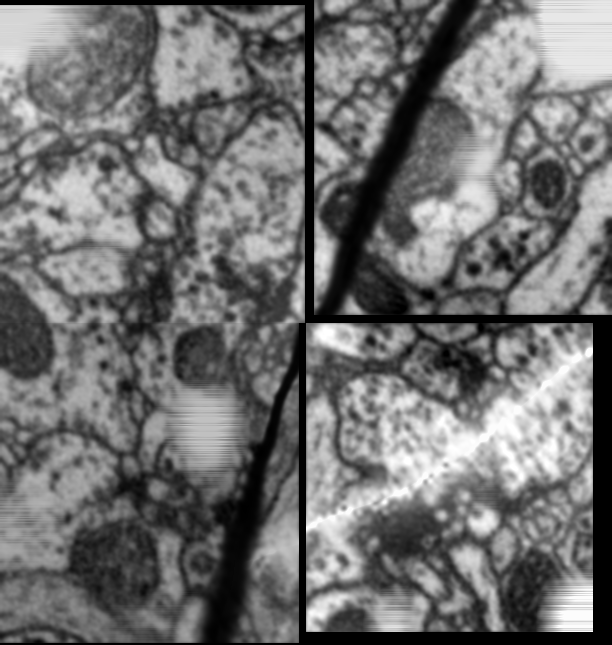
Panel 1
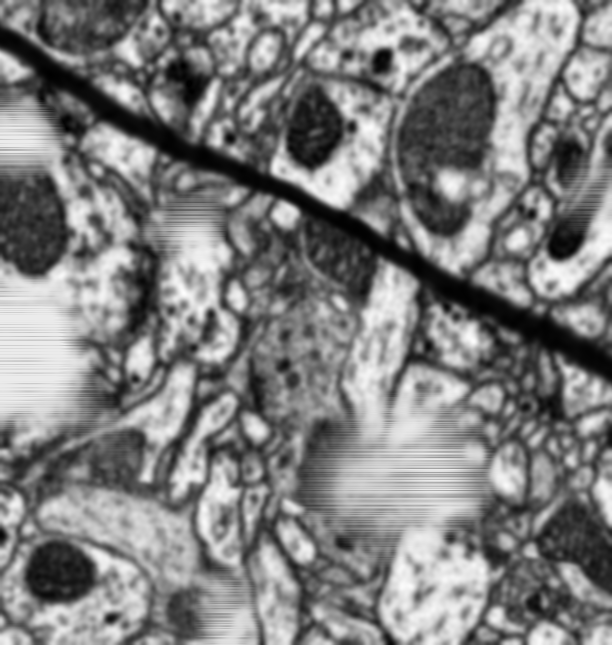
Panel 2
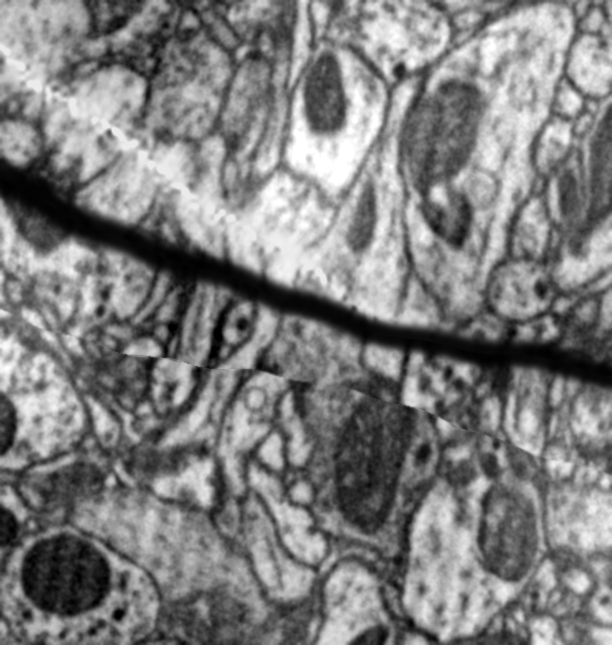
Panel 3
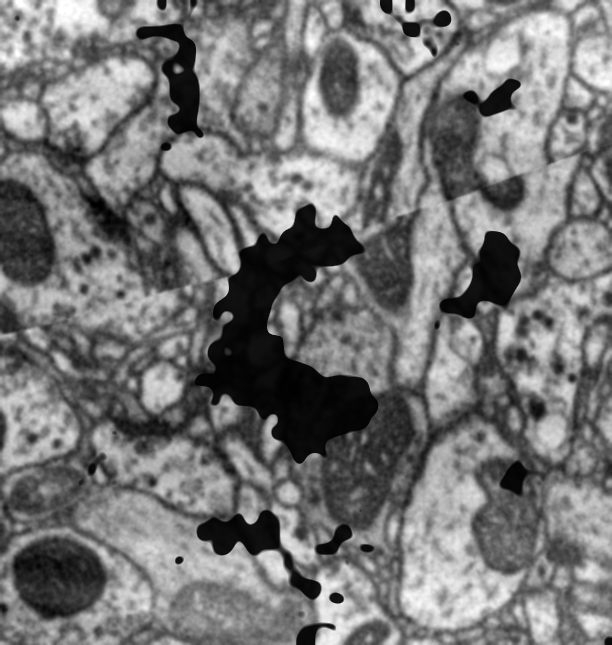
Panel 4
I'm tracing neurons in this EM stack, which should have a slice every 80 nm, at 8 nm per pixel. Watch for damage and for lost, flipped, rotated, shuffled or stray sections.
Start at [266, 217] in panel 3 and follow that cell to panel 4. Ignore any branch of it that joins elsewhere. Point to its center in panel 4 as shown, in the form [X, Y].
[273, 188]

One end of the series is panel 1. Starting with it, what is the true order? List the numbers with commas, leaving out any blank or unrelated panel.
1, 2, 3, 4

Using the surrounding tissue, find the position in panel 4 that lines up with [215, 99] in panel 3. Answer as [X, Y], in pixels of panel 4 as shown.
[225, 94]

